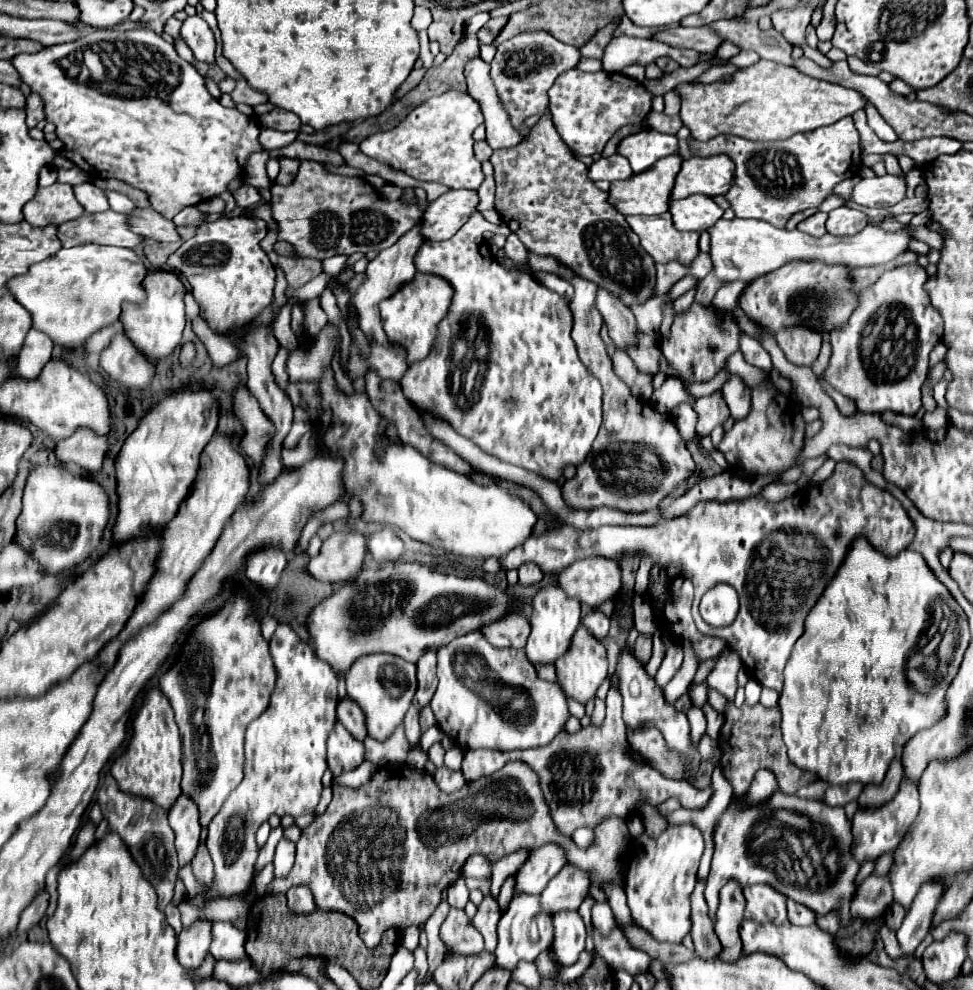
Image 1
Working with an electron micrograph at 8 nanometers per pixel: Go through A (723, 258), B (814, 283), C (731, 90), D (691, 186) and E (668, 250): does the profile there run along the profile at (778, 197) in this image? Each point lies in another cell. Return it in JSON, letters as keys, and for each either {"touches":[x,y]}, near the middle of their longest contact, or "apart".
{"A":{"touches":[762,221]},"B":"apart","C":{"touches":[769,140]},"D":{"touches":[723,154]},"E":"apart"}

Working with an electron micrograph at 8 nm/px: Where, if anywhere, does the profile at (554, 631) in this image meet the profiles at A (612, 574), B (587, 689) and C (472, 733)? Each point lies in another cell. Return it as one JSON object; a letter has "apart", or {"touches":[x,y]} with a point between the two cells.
{"A":{"touches":[567,593]},"B":{"touches":[570,646]},"C":{"touches":[528,658]}}

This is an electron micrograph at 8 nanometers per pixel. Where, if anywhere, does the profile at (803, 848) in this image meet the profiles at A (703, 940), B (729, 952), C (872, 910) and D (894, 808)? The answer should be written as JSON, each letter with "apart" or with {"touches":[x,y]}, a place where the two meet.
{"A":{"touches":[706,902]},"B":{"touches":[721,889]},"C":{"touches":[852,900]},"D":{"touches":[853,843]}}

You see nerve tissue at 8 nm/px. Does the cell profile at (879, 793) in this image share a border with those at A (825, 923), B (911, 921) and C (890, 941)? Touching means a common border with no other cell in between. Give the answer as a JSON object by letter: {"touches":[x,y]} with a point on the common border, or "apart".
{"A":"apart","B":"apart","C":"apart"}

